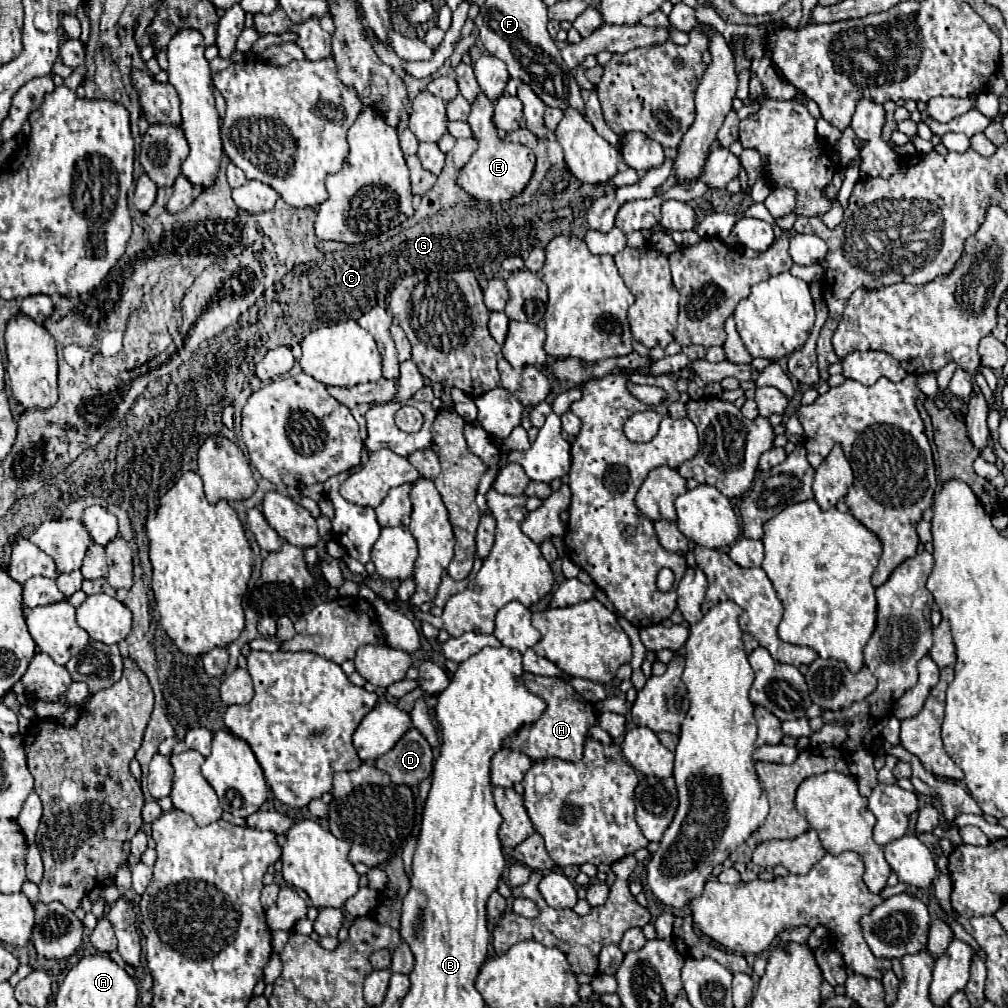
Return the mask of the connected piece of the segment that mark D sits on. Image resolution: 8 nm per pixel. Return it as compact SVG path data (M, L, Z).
M408 729L402 739L376 759L376 767L386 771L392 783L416 789L432 773L432 747L418 729Z

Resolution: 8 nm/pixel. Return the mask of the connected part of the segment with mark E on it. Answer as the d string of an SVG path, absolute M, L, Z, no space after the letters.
M484 93L476 97L472 103L472 111L468 115L468 125L472 129L474 139L478 141L478 149L472 153L470 161L462 167L458 175L458 185L480 203L500 203L510 201L518 197L526 185L530 183L530 177L534 173L534 153L532 149L524 147L522 143L508 143L498 137L498 129L492 121L494 105L488 101Z

